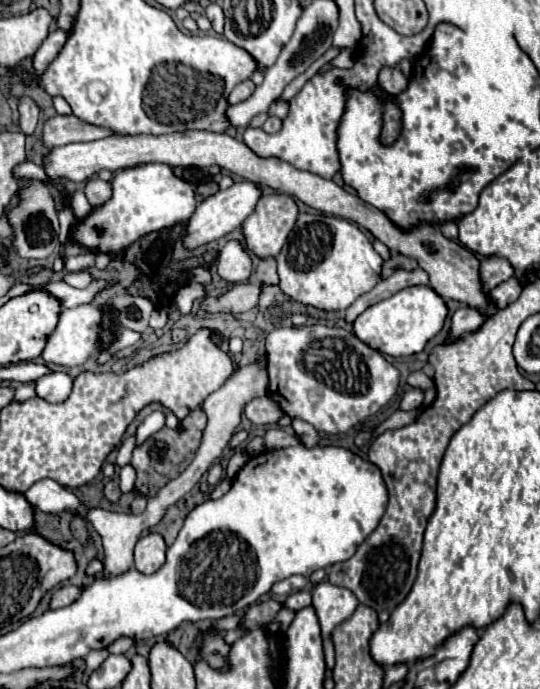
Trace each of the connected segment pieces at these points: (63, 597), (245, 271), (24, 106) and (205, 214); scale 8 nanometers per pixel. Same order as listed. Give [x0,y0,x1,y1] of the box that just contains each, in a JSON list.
[[50,585,80,609],[218,239,252,283],[18,97,40,135],[182,181,260,251]]

